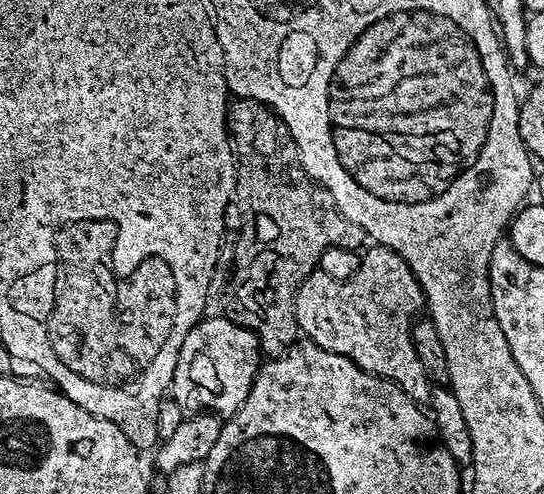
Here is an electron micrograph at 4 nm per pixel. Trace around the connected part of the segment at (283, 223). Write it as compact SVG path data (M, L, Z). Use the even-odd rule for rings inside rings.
M235 98L227 107L227 128L235 151L234 201L237 206L239 202L239 210L243 213L243 227L239 230L239 243L234 243L233 246L235 261L231 281L221 295L222 313L230 322L252 330L262 349L268 355L275 356L300 337L295 311L297 294L305 280L316 273L325 251L332 250L334 246L358 247L358 242L364 241L365 235L359 227L345 220L329 192L305 172L297 144L287 125L275 115L275 111L258 102Z

